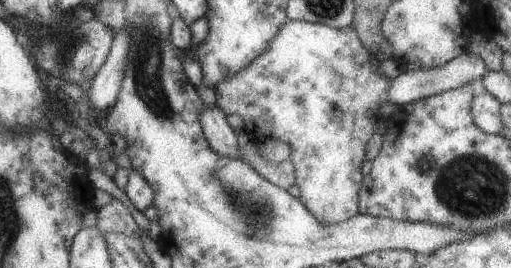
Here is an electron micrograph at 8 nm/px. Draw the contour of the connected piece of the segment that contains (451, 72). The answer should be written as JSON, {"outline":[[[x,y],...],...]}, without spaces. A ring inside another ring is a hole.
{"outline":[[[464,51],[444,66],[435,69],[408,70],[393,78],[388,89],[389,102],[400,106],[407,105],[450,89],[454,90],[471,82],[481,81],[489,72],[479,55]]]}

